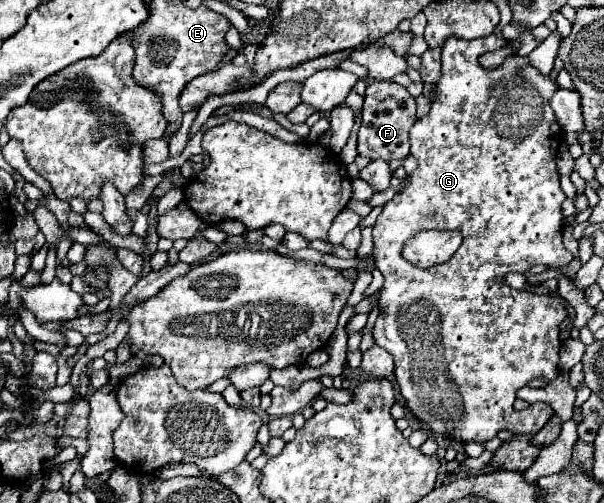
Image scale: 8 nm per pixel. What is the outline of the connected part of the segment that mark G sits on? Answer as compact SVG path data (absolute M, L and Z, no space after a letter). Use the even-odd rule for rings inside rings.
M490 35L490 37L480 37L474 41L466 41L466 39L458 39L458 37L450 37L446 39L446 45L442 47L442 77L438 81L438 97L432 103L432 109L426 117L422 117L414 129L410 131L410 153L418 159L418 167L412 171L410 179L410 187L404 189L400 195L396 195L392 201L388 201L384 205L384 211L380 213L376 225L374 225L374 255L376 255L376 267L382 271L384 275L384 285L380 289L380 317L376 319L376 325L372 329L374 341L386 349L392 357L394 357L394 375L396 381L400 385L400 393L406 399L406 405L410 409L410 413L414 415L418 425L428 425L428 429L436 435L444 435L450 439L460 439L462 443L486 443L490 439L494 439L500 431L510 431L514 435L536 435L546 423L548 419L554 415L554 409L548 403L534 403L524 411L514 411L514 393L522 387L526 387L532 379L540 377L546 383L552 383L558 377L558 361L560 361L560 323L568 317L568 301L560 297L558 291L550 291L544 295L532 293L532 291L518 291L512 289L504 283L504 275L506 273L526 273L536 265L546 265L548 269L554 269L558 275L564 275L562 269L570 265L572 261L572 253L564 247L562 243L562 203L566 199L564 191L560 189L560 181L558 181L558 169L556 169L556 155L558 155L558 147L560 141L564 139L564 133L560 129L560 125L556 123L554 111L550 109L550 97L556 89L556 85L552 83L550 77L540 75L530 63L528 57L518 57L512 55L508 57L500 67L496 69L486 69L478 63L478 57L486 51L496 51L504 45L506 41L502 37ZM492 83L500 83L504 87L504 91L500 91L498 95L490 95L488 87ZM418 229L458 229L464 237L462 245L458 247L458 251L452 255L452 259L448 259L446 263L422 269L412 265L410 261L402 259L400 251L404 247L404 243L418 233Z

